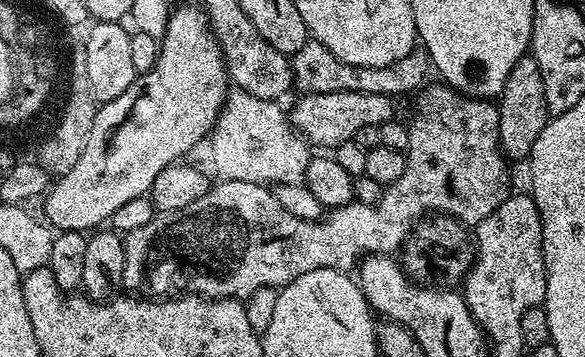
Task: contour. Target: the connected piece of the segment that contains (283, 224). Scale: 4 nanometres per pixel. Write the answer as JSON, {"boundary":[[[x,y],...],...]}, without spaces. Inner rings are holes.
{"boundary":[[[445,84],[437,85],[427,85],[417,95],[419,98],[418,103],[414,106],[414,122],[411,121],[409,123],[410,146],[404,152],[406,155],[404,176],[400,176],[400,180],[396,180],[396,184],[385,187],[381,191],[382,199],[375,206],[370,202],[355,200],[346,206],[333,207],[329,213],[319,218],[317,222],[309,222],[308,220],[300,220],[300,216],[292,216],[292,212],[287,212],[284,208],[280,208],[280,200],[276,200],[273,189],[269,185],[260,182],[245,182],[244,180],[228,180],[227,182],[218,180],[211,185],[208,192],[204,192],[204,196],[200,196],[200,200],[192,200],[192,204],[188,204],[184,208],[176,208],[176,212],[155,213],[154,218],[148,220],[148,224],[144,224],[144,228],[136,228],[130,234],[125,235],[124,272],[121,285],[130,292],[140,286],[140,288],[152,288],[154,292],[164,292],[167,296],[199,294],[202,298],[236,298],[244,300],[248,296],[252,296],[252,292],[256,292],[256,288],[264,288],[265,286],[281,288],[292,280],[296,280],[296,276],[304,276],[304,272],[312,272],[316,268],[332,268],[333,270],[350,272],[361,263],[363,258],[371,254],[393,255],[395,252],[401,251],[402,247],[406,245],[406,240],[411,232],[414,231],[415,225],[435,212],[448,214],[463,224],[476,224],[480,220],[484,220],[484,216],[488,216],[488,212],[496,212],[496,208],[500,208],[500,204],[504,204],[504,200],[510,197],[512,193],[510,170],[506,167],[508,159],[503,154],[502,145],[500,144],[498,107],[493,101],[471,98],[465,94],[459,94],[457,90],[452,90]]]}

